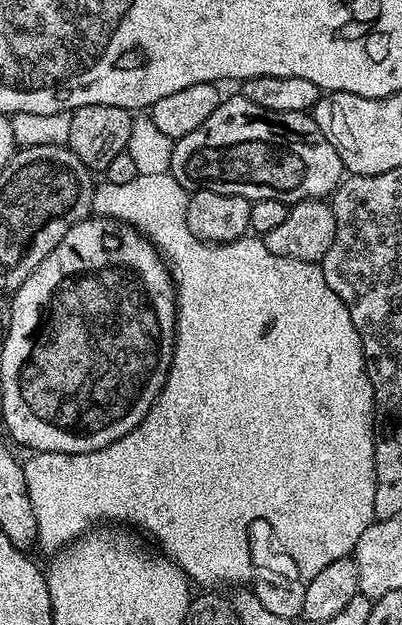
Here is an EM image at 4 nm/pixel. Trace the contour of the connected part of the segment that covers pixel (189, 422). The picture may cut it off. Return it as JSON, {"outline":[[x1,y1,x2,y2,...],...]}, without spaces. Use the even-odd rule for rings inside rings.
{"outline":[[172,173,158,176,137,174,134,180,126,184,110,184,101,181,95,187,92,196,92,208,97,215,114,218,127,226,134,226,159,251,172,277,176,298,176,342,172,346,172,366,164,381,160,394,146,412,146,416,126,436,114,440,106,448,81,454,63,454,62,452,36,452,32,459,24,462,26,488,30,504,34,508,36,521,36,539,44,550,60,552,69,544,87,535,95,522,129,522,132,526,141,526,148,534,160,541,167,557,179,571,193,583,201,582,204,588,220,588,223,582,244,582,248,578,248,554,250,539,248,526,261,518,274,528,280,538,283,549,296,558,295,573,307,580,318,576,322,568,334,564,334,560,349,557,355,551,358,540,372,522,377,521,374,512,374,492,376,491,376,436,374,433,374,407,372,404,372,381,368,379,368,367,364,360,362,340,346,304,326,284,323,269,317,263,303,262,293,258,274,256,266,248,263,240,256,236,245,236,237,242,213,244,194,237,186,224,186,208,189,191,174,180]]}

